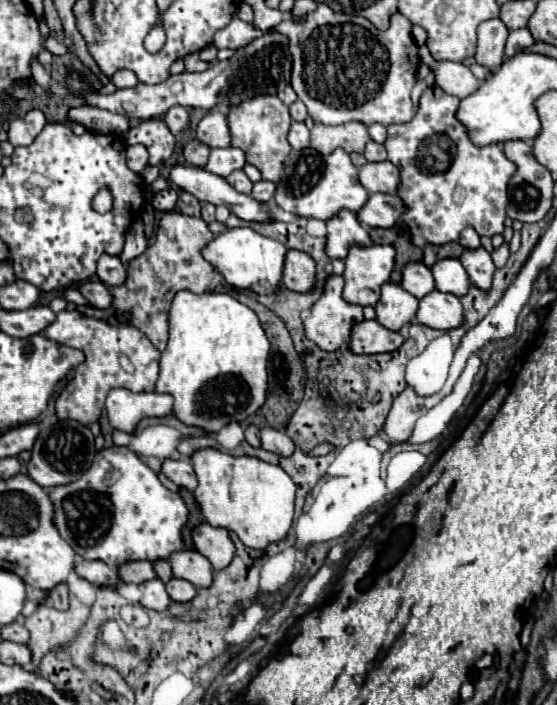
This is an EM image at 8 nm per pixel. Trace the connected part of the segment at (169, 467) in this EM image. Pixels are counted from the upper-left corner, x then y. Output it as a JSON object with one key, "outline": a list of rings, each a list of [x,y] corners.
{"outline":[[[166,459],[162,463],[162,473],[174,481],[178,487],[186,487],[190,491],[196,489],[198,481],[196,481],[196,475],[194,475],[194,469],[192,469],[192,463],[186,461],[186,459],[180,459],[180,461],[174,461],[174,459]]]}

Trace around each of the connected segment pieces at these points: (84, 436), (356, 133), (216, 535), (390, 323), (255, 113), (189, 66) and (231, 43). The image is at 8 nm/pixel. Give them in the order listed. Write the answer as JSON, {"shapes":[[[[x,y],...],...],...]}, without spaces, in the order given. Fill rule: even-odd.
{"shapes":[[[[58,421],[52,427],[42,427],[34,447],[32,457],[28,461],[28,475],[42,487],[56,487],[72,483],[74,479],[80,479],[94,461],[96,447],[94,447],[94,435],[92,431],[78,423],[78,421]]],[[[316,123],[312,129],[312,147],[330,155],[336,147],[342,147],[348,153],[362,153],[364,145],[370,141],[368,127],[364,123],[342,123],[342,125],[322,125]]],[[[200,523],[192,529],[192,539],[196,549],[212,563],[216,571],[224,569],[234,557],[234,543],[230,541],[228,531],[222,527]]],[[[384,283],[380,301],[374,305],[376,321],[386,329],[398,331],[402,325],[410,323],[418,311],[418,299],[410,295],[396,283]]],[[[254,95],[254,99],[246,99],[246,103],[238,103],[238,107],[230,107],[230,111],[228,111],[228,127],[230,127],[232,145],[246,153],[246,161],[262,173],[262,179],[268,179],[274,183],[280,181],[280,175],[284,171],[284,159],[290,153],[290,143],[286,141],[290,123],[292,123],[292,119],[290,119],[288,107],[276,95]]],[[[198,52],[187,55],[184,58],[184,63],[186,67],[186,72],[189,73],[202,72],[208,69],[208,67],[211,65],[211,63],[200,60]]],[[[234,17],[222,31],[218,31],[218,35],[214,35],[214,47],[216,49],[226,49],[226,47],[242,49],[260,35],[264,35],[264,33],[254,29],[250,23],[244,23],[242,19]]]]}

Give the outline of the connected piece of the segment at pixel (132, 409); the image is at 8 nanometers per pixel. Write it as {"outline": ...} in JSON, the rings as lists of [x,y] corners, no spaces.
{"outline":[[[112,389],[106,399],[106,413],[112,429],[132,433],[144,417],[164,417],[172,411],[172,395],[166,393],[132,393]]]}

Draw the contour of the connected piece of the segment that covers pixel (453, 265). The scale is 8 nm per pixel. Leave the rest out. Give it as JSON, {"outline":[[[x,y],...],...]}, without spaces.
{"outline":[[[452,257],[438,259],[432,265],[432,275],[434,275],[436,289],[454,293],[456,297],[466,295],[468,289],[470,289],[468,273],[466,273],[466,269],[462,267],[462,263],[458,259],[452,259]]]}

